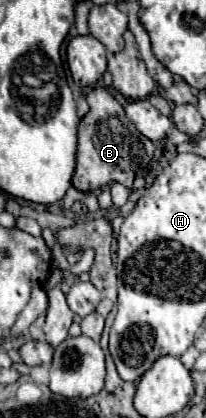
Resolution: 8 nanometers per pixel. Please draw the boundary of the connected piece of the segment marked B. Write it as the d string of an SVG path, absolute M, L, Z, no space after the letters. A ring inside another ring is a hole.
M101 86L89 90L85 96L91 110L79 122L79 148L73 174L73 186L81 192L95 192L109 182L131 186L135 176L145 174L155 152L155 144L139 134L127 120L123 106Z

